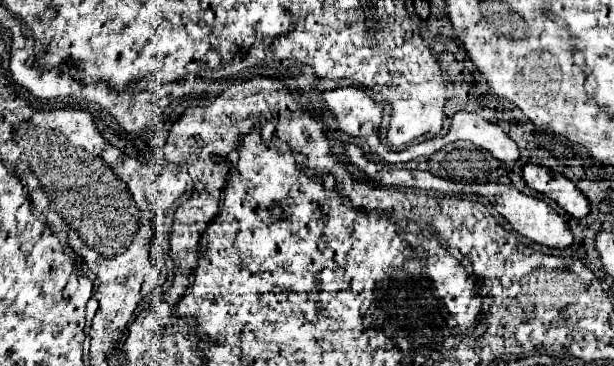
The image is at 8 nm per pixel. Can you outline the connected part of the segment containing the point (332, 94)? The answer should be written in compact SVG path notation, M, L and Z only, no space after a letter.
M350 85L320 91L320 99L326 111L336 119L342 133L362 137L370 143L376 141L376 129L381 127L383 107L374 103L362 89Z

